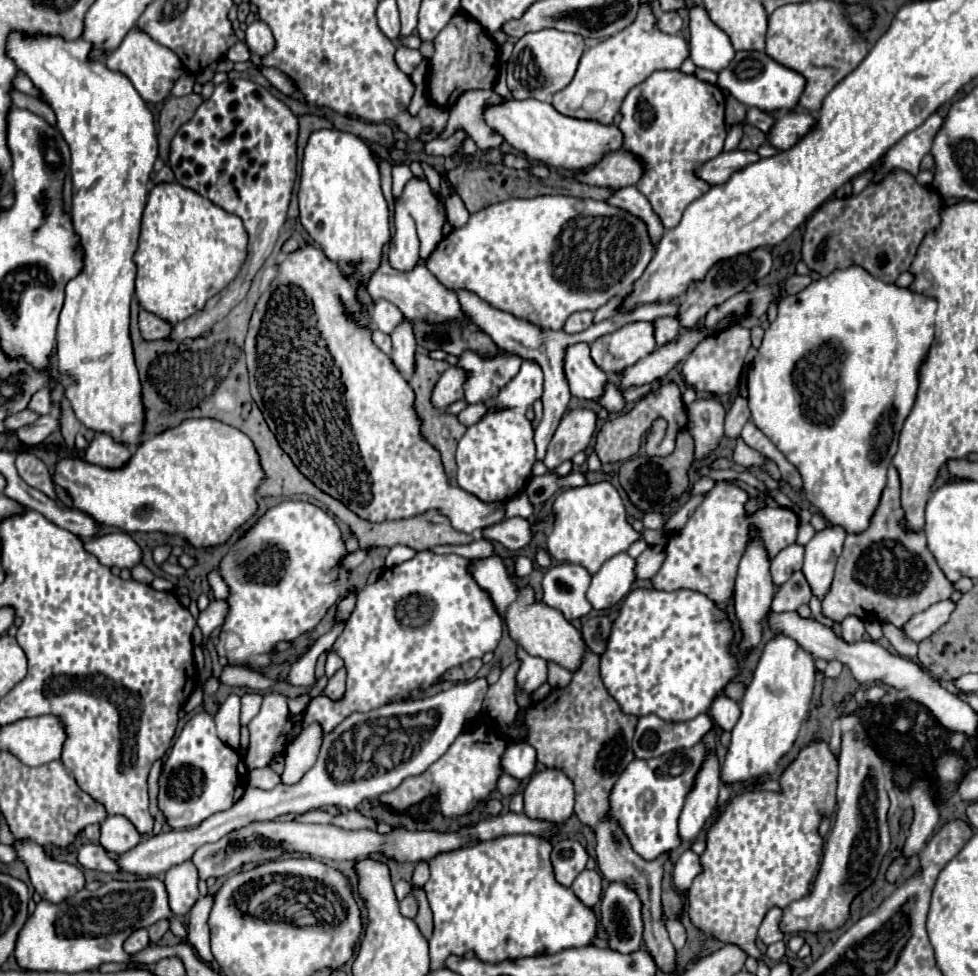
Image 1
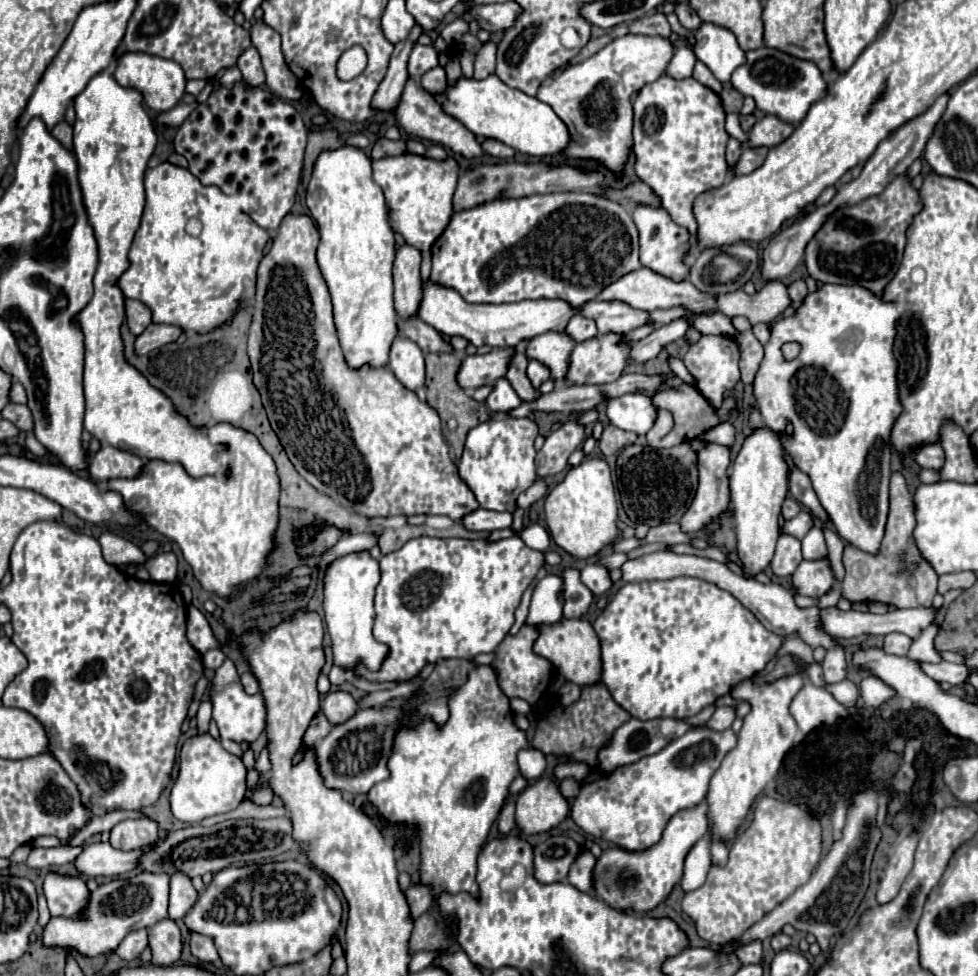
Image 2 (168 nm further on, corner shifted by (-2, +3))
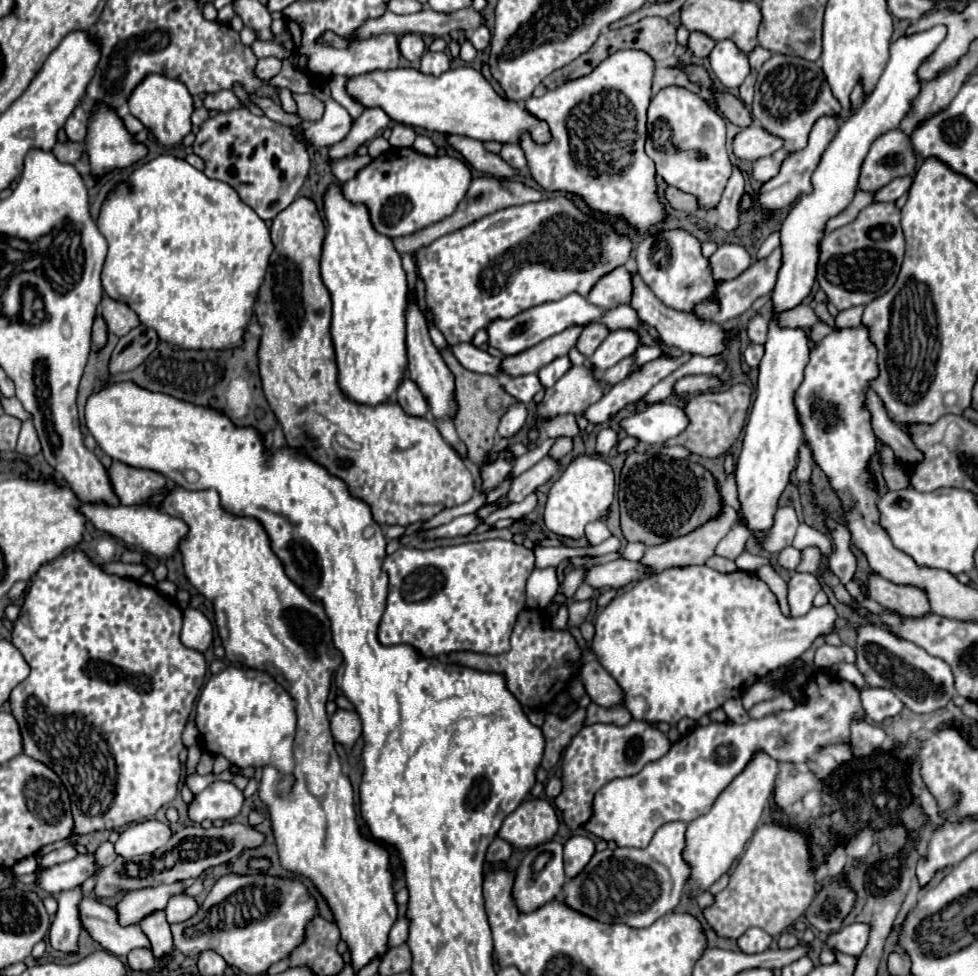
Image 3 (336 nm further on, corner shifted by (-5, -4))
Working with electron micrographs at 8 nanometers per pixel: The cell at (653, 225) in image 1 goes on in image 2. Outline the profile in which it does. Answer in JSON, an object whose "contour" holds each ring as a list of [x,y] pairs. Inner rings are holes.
{"contour":[[[638,203],[634,209],[634,223],[640,233],[640,261],[644,267],[662,273],[666,277],[684,279],[688,275],[688,269],[684,265],[684,257],[690,251],[690,233],[688,229],[682,229],[676,225],[670,215],[662,207],[650,207],[644,203]]]}

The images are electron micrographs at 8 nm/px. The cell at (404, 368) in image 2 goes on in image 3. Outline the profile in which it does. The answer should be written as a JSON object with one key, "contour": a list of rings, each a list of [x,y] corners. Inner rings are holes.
{"contour":[[[405,378],[397,388],[397,402],[409,416],[425,416],[429,406],[425,404],[425,396],[421,396],[421,390],[417,384],[413,384],[409,378]]]}

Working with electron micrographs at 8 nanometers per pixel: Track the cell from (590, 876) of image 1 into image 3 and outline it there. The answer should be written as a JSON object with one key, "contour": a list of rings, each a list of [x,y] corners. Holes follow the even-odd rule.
{"contour":[[[571,836],[563,844],[563,860],[565,860],[565,874],[577,876],[581,868],[591,860],[595,852],[595,844],[587,836]]]}

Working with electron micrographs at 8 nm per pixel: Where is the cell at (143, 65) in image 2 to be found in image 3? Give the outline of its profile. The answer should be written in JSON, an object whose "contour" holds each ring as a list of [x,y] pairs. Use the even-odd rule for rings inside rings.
{"contour":[[[161,74],[147,76],[129,98],[129,110],[141,124],[165,146],[177,146],[191,132],[191,114],[193,114],[193,98],[181,80],[171,80]]]}

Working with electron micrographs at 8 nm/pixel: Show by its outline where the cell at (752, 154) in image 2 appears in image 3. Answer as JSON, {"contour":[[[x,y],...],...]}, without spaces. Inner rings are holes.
{"contour":[[[781,148],[781,150],[773,152],[773,156],[765,156],[765,158],[757,160],[757,162],[753,164],[753,176],[755,176],[755,180],[767,182],[767,180],[771,180],[773,176],[777,176],[783,160],[787,160],[787,158],[789,158],[789,150]]]}

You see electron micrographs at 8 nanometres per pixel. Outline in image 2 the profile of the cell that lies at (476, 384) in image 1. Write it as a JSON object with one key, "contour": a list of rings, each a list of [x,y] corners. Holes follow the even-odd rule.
{"contour":[[[506,379],[494,381],[492,391],[490,391],[488,399],[486,399],[486,407],[490,411],[494,411],[494,413],[506,413],[506,411],[518,407],[520,403],[522,403],[522,399],[514,393],[510,381],[506,381]]]}

